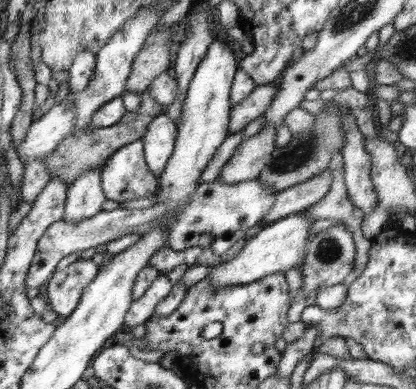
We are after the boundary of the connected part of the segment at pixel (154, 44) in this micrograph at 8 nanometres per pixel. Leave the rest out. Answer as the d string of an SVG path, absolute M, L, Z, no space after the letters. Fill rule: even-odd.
M166 26L155 29L148 35L142 50L137 53L132 63L125 91L143 94L155 77L165 74L171 63L169 47L171 47L170 29Z

